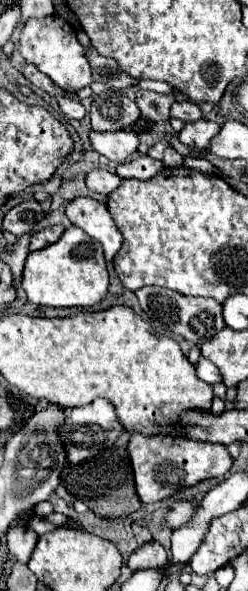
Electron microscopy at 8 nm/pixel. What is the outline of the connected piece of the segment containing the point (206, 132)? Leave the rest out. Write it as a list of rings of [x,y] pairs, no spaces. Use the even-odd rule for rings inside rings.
[[[197,120],[197,122],[185,122],[183,130],[179,132],[179,138],[187,146],[209,148],[209,142],[217,132],[219,132],[219,124],[209,120]]]

